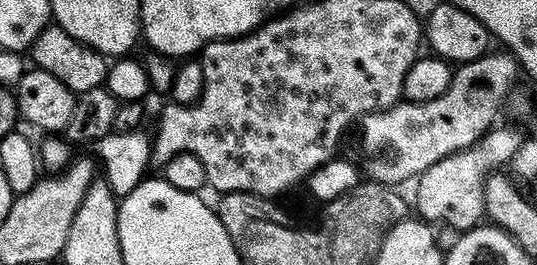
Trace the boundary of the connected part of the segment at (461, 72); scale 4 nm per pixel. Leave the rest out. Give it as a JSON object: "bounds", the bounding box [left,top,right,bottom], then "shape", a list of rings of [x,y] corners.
{"bounds":[358,50,521,186],"shape":[[[506,50],[498,51],[488,51],[486,56],[458,65],[449,90],[441,98],[416,104],[400,102],[362,117],[358,125],[362,171],[368,172],[374,183],[403,186],[399,184],[414,181],[441,158],[461,152],[487,135],[498,121],[499,111],[504,111],[507,97],[516,87],[515,79],[521,76],[519,61]]]}

